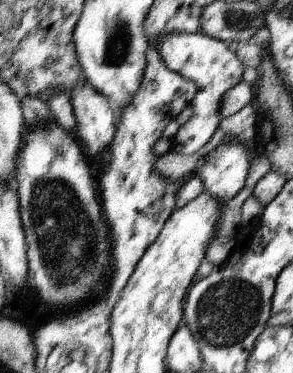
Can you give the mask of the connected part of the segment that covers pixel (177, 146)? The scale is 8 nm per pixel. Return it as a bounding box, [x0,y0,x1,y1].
[157,32,244,154]

